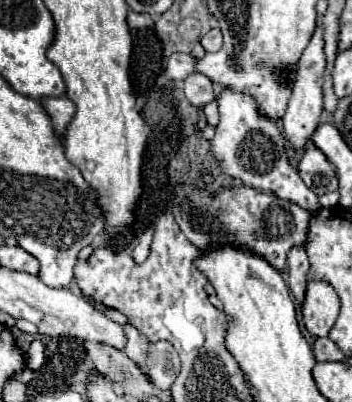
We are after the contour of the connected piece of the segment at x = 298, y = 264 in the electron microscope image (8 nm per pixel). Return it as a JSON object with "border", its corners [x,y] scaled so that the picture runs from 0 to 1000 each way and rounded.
{"border":[[[835,612],[818,627],[818,716],[835,741],[858,756],[869,726],[869,682],[875,682],[875,632],[864,612]]]}

